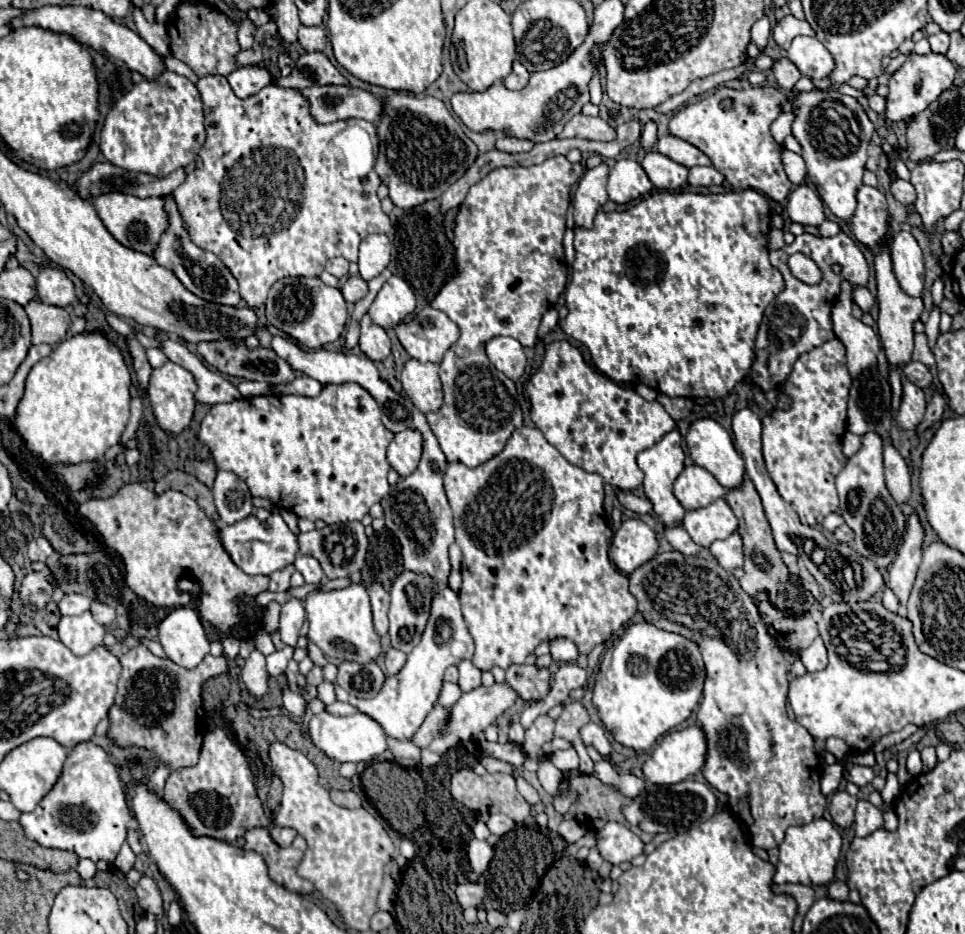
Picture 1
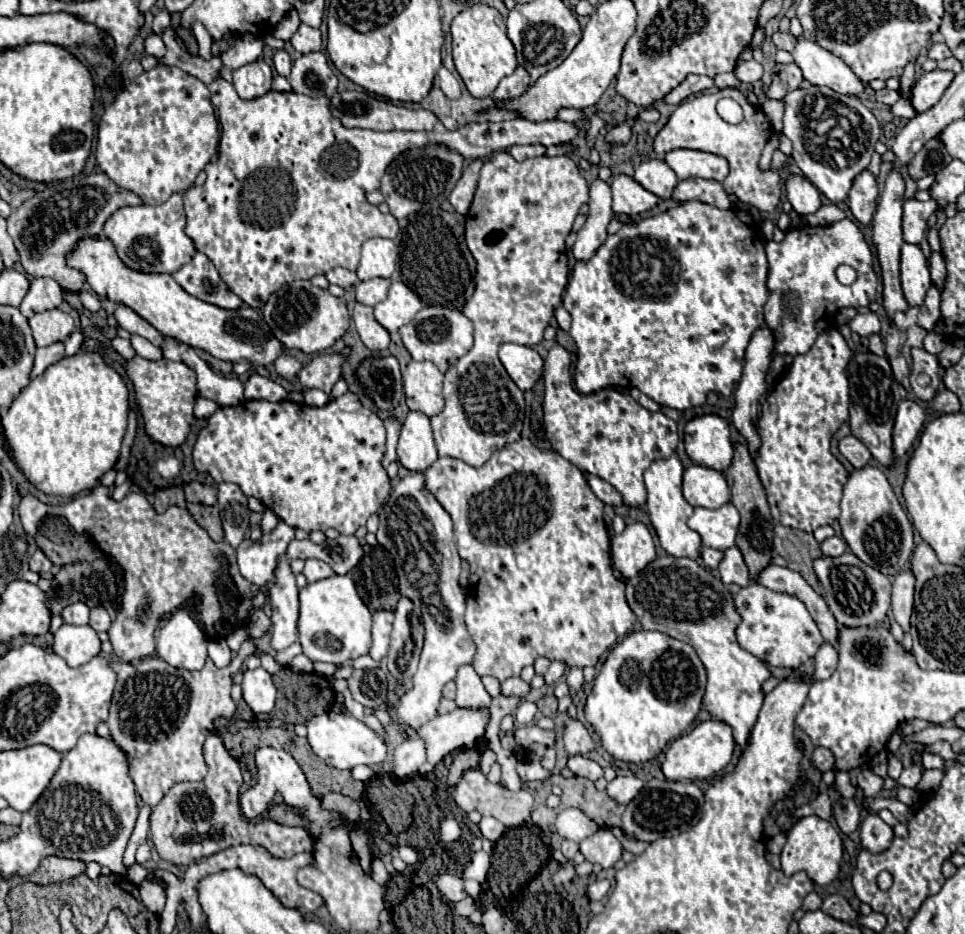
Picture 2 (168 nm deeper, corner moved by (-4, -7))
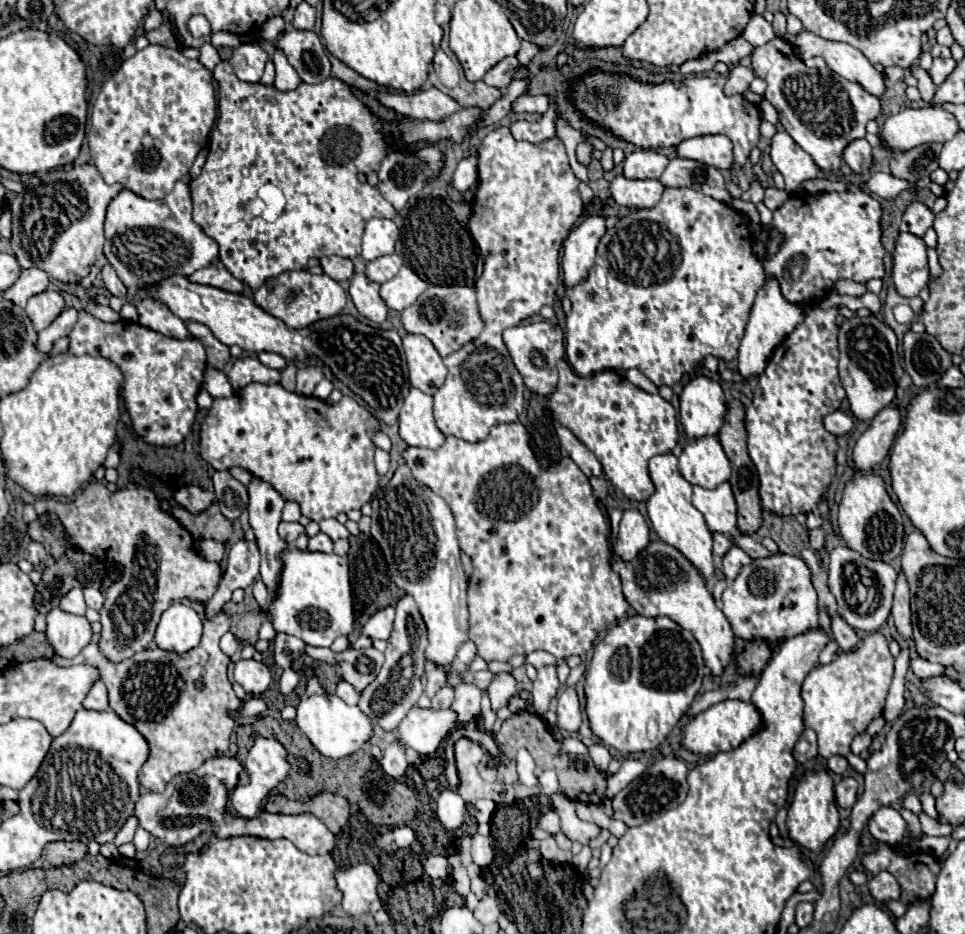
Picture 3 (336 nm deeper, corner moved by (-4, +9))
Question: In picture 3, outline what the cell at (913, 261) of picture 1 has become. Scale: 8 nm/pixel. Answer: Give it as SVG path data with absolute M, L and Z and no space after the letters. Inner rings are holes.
M902 232L892 252L892 280L900 296L918 296L928 286L930 270L922 238Z

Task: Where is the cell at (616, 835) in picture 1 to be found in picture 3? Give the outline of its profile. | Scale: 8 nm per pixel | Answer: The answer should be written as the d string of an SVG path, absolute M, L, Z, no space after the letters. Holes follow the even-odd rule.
M554 794L552 796L552 804L556 814L560 816L560 830L572 840L572 842L580 842L580 844L588 844L592 838L598 836L600 828L596 824L584 822L576 816L576 810L572 808L572 800L568 800L562 794Z

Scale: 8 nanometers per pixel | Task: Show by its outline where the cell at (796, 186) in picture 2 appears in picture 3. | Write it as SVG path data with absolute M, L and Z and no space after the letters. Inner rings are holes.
M776 132L770 142L770 158L786 180L786 192L796 190L804 180L816 178L820 168L814 160L788 136L788 132Z

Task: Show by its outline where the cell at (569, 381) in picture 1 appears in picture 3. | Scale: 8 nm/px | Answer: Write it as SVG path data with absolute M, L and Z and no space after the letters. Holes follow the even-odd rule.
M560 360L558 372L560 372L558 386L550 396L550 408L556 420L560 420L560 424L570 428L596 454L598 462L602 464L602 472L606 474L606 478L612 482L614 488L618 488L628 500L636 502L648 500L654 492L654 484L648 476L648 460L658 454L668 454L678 444L678 422L674 406L664 398L660 398L658 394L648 394L640 390L626 378L618 376L614 370L596 372L592 376L582 378L570 368L566 360Z

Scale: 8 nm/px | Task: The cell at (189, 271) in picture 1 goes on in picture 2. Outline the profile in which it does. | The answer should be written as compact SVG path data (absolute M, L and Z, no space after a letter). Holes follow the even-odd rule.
M196 252L188 264L174 272L174 280L194 298L218 308L236 310L242 306L242 300L234 292L230 292L214 264L200 252Z

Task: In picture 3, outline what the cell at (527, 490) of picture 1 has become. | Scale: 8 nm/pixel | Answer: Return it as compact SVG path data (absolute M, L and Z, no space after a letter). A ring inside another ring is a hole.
M510 422L510 424L496 424L488 438L482 442L466 442L460 440L456 436L448 436L446 442L436 448L412 448L408 446L402 452L404 462L408 464L412 476L422 482L424 486L428 486L432 492L436 492L438 496L442 496L446 500L446 504L452 510L452 516L456 520L456 528L458 528L458 540L460 540L460 550L466 552L472 558L474 564L474 572L470 576L470 584L468 584L468 610L470 610L470 640L478 646L478 656L484 658L486 662L492 660L502 660L506 662L510 656L514 654L530 654L532 650L546 650L550 654L554 654L556 658L568 658L572 654L578 656L586 656L586 652L594 646L598 634L602 630L606 630L608 626L616 624L618 620L626 618L626 612L630 608L630 604L626 602L624 594L622 594L622 586L620 586L620 578L618 574L612 570L610 566L610 542L609 542L609 523L605 514L600 512L598 502L592 494L590 482L584 476L584 472L570 460L570 458L562 458L558 464L550 466L550 468L542 468L540 462L536 460L530 444L528 444L528 432L520 422Z

